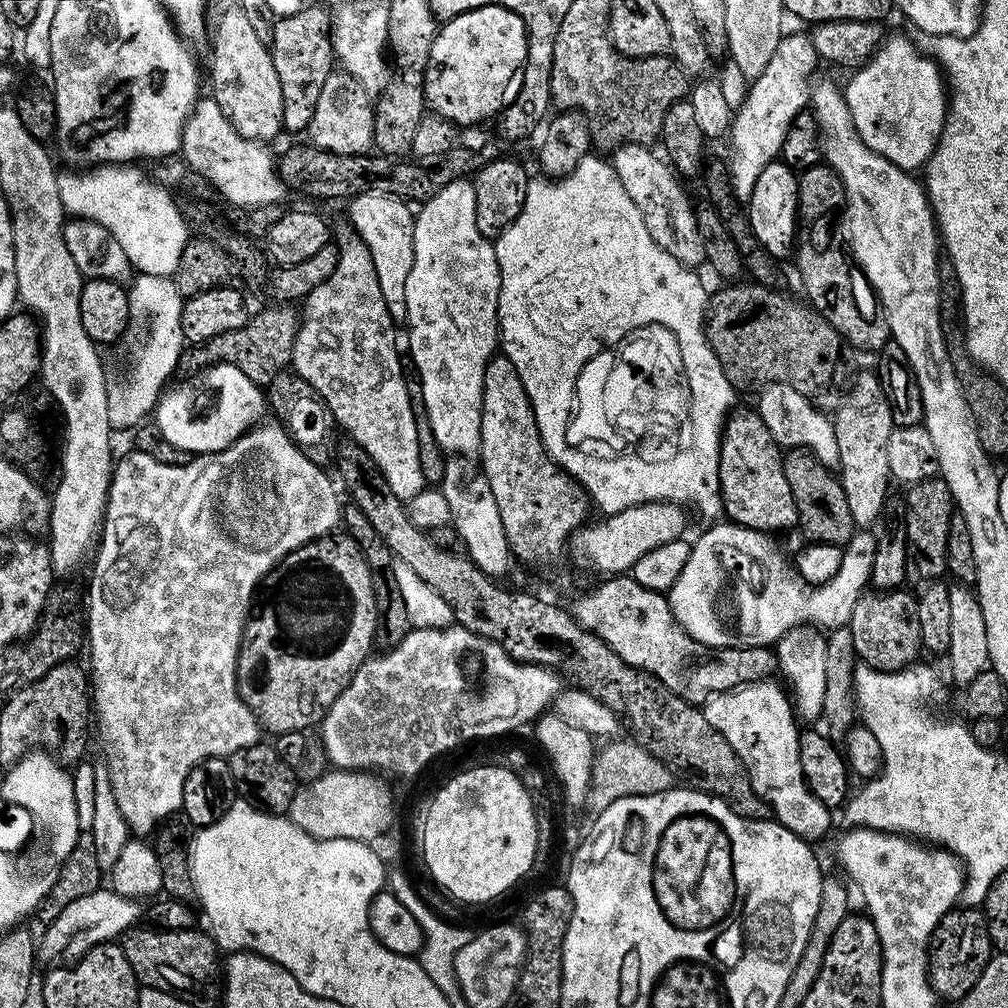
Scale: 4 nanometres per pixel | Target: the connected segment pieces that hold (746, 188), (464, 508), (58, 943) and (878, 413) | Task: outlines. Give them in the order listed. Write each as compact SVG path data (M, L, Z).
M781 35L778 50L774 50L770 62L766 62L766 70L762 70L762 74L757 80L751 81L748 94L744 97L744 105L732 117L730 129L732 157L727 157L726 160L727 173L731 177L732 192L741 202L746 202L754 194L754 182L758 182L758 174L762 174L764 167L773 163L783 153L784 139L790 130L792 119L798 113L805 111L810 104L812 71L815 70L816 64L818 65L818 57L811 39L807 35L788 35Z
M452 458L445 463L442 491L450 506L452 515L451 527L456 528L460 540L464 543L463 551L469 560L473 560L486 575L501 578L514 564L514 557L506 530L502 530L502 518L498 515L498 502L494 502L494 490L490 490L490 482L479 471L472 472L464 458Z
M111 887L95 888L90 894L82 894L78 902L70 902L54 922L47 925L44 931L44 952L50 959L56 960L65 956L65 961L72 962L89 952L94 946L107 944L123 937L129 928L141 919L142 904L139 899L123 896L113 892Z
M875 371L860 372L844 393L840 407L834 412L834 434L838 438L838 475L846 490L846 503L857 526L872 526L884 508L884 495L890 485L890 462L886 458L886 442L893 430L890 402L884 393L881 377Z

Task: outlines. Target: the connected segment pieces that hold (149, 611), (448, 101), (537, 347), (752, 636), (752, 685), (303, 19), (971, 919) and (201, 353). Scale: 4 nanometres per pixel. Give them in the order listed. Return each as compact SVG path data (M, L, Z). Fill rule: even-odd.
M261 422L248 429L228 448L197 455L189 464L163 464L150 454L132 450L129 456L115 461L112 483L108 485L108 507L103 509L102 535L95 549L96 561L92 564L92 577L88 580L88 604L86 600L86 653L92 659L90 667L90 696L94 703L94 724L100 727L100 744L104 747L103 763L118 800L118 810L128 823L129 833L144 838L155 833L158 825L169 816L179 813L184 806L184 783L195 764L209 760L211 756L228 757L242 746L250 746L261 739L262 729L255 714L246 706L236 689L236 659L240 653L240 641L244 639L244 626L248 623L254 597L270 569L286 554L298 550L311 540L327 536L335 524L342 520L342 500L336 497L337 485L327 476L319 464L310 462L291 436L279 423Z
M496 3L458 14L439 25L434 46L430 46L428 65L424 71L424 103L435 115L457 126L480 124L504 111L509 101L518 98L522 86L522 70L526 62L528 35L518 14Z
M589 154L583 156L571 174L559 177L558 182L552 178L539 179L529 179L526 202L522 206L518 218L514 218L514 222L504 233L495 237L494 243L496 246L496 257L498 258L498 270L500 271L500 293L498 294L500 339L498 344L502 349L502 354L506 358L510 358L510 362L514 362L514 370L518 370L518 378L522 378L522 386L526 386L526 394L530 398L530 406L534 410L534 418L536 419L536 425L540 431L545 450L568 475L573 476L584 487L584 491L588 493L589 501L595 507L597 504L604 511L601 513L621 512L630 506L638 506L639 504L683 502L685 505L696 504L697 510L705 512L708 516L717 515L716 517L719 517L722 512L722 505L719 499L714 498L714 473L720 461L720 433L722 425L734 408L734 405L732 405L734 389L732 383L726 378L726 374L722 370L714 350L708 345L708 339L704 333L704 317L710 299L709 289L704 289L703 282L692 273L695 271L689 265L678 262L678 258L674 258L669 254L667 248L658 246L658 242L654 242L654 238L650 238L650 230L646 230L646 222L642 222L642 214L638 214L638 206L634 206L634 202L630 202L630 194L626 194L626 186L622 186L618 174L613 170L611 163L607 159L599 160L595 154ZM650 326L658 326L658 328L664 328L666 332L670 332L672 338L676 340L678 354L680 354L682 375L678 384L683 389L682 395L684 395L684 400L686 400L682 404L684 414L680 418L674 418L674 422L658 422L662 426L667 426L670 432L676 432L676 436L654 436L654 434L646 436L646 432L622 434L624 444L606 442L602 438L586 438L586 448L588 450L580 458L580 454L576 454L570 448L566 448L570 424L572 424L572 418L574 418L574 408L570 406L570 402L572 402L572 394L574 394L572 388L576 386L576 372L583 371L584 364L588 364L588 356L596 356L596 352L604 352L604 348L608 348L608 344L612 344L612 340L620 340L620 336L624 336L624 340L626 340L630 334L634 334L638 330L644 330L644 328L650 328Z
M723 522L724 524L716 524L713 528L708 528L701 534L697 540L694 540L692 549L690 550L690 558L686 558L686 566L682 566L682 574L678 574L678 582L674 582L674 586L669 588L666 595L668 597L668 605L674 614L674 618L678 618L678 622L686 630L686 634L692 637L697 644L706 648L767 648L775 645L777 640L782 638L782 634L786 634L786 630L794 630L794 626L802 626L803 624L815 624L821 630L833 630L847 625L850 618L854 614L854 606L858 602L858 598L864 594L870 584L870 566L874 558L874 550L876 549L876 536L871 531L860 530L853 536L851 542L843 549L844 557L838 566L838 574L834 574L834 578L830 578L824 584L807 584L800 577L795 567L790 566L790 560L780 553L780 548L775 544L773 537L766 532L759 532L753 528L743 528L741 524L731 522Z
M765 678L744 682L730 692L718 692L708 697L702 711L706 722L710 722L710 726L734 746L734 754L742 758L754 790L768 803L771 815L795 836L816 842L831 826L833 813L808 789L802 774L802 758L798 758L801 729L796 728L794 705L789 693L774 681Z
M309 6L298 10L298 14L281 16L273 23L270 51L274 70L278 70L278 86L282 86L282 118L287 131L303 133L307 129L322 84L334 71L332 18L331 11Z
M957 906L951 908L940 919L938 926L934 926L934 934L928 943L928 981L932 983L932 988L941 1001L953 1000L953 1002L959 1002L964 996L968 995L971 988L982 977L982 972L986 970L988 960L993 955L988 923L983 911L979 907Z
M295 307L264 308L261 312L253 311L244 325L238 330L226 330L226 334L218 334L205 340L203 344L193 347L192 364L196 368L207 370L213 364L233 364L250 378L252 384L267 386L279 373L291 365L292 351L296 335L300 329L301 313Z

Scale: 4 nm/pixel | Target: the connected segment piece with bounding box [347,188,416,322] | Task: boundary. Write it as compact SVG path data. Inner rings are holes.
M373 188L368 191L351 197L347 201L348 216L351 227L355 229L360 241L370 250L370 258L374 262L374 270L378 274L378 287L382 289L382 298L386 302L386 310L390 310L393 321L407 321L406 314L406 277L410 275L410 266L414 266L414 222L416 217L409 201L403 196L395 196L394 194L382 194Z

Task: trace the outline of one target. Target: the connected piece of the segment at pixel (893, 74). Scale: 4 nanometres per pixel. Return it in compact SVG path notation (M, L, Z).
M889 35L872 59L855 69L843 89L850 114L862 142L882 158L905 170L923 169L940 141L946 115L946 84L935 60L919 52L904 36Z

